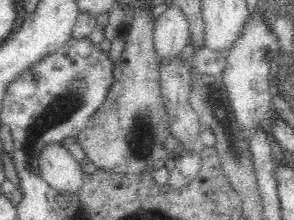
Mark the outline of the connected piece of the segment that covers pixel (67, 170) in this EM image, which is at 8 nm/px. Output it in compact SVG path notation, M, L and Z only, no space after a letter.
M60 142L47 143L39 155L40 175L60 196L76 193L83 184L80 164Z

